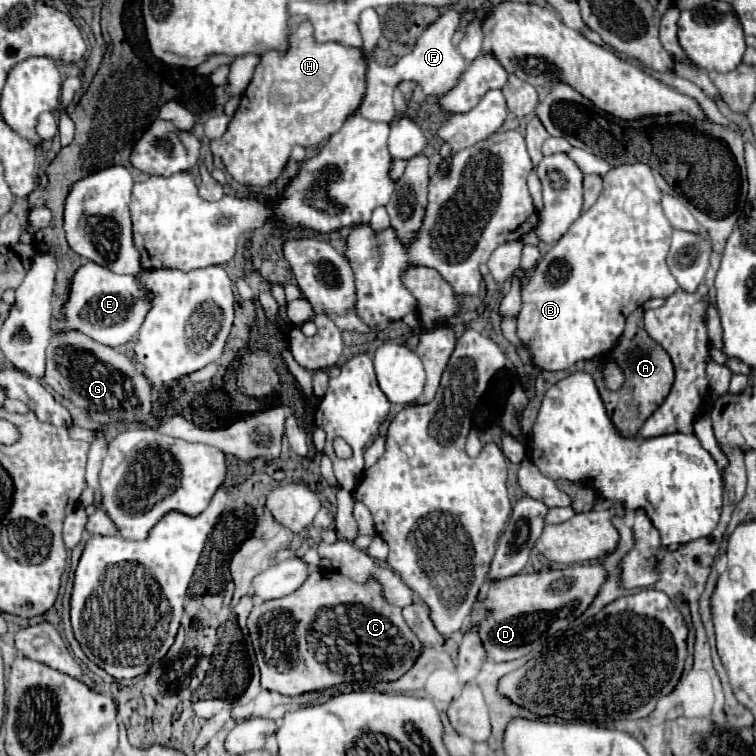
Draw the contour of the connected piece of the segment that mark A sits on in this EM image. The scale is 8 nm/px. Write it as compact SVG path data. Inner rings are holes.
M635 310L627 318L625 332L619 338L619 342L615 344L615 350L611 350L607 356L585 360L583 362L583 370L593 376L595 384L599 388L599 394L601 394L601 398L605 402L607 414L609 414L609 418L613 420L613 424L617 426L617 430L623 436L635 436L637 434L637 430L641 428L641 424L663 404L663 398L669 394L671 384L673 384L673 364L671 364L671 358L643 330L643 310ZM609 360L615 360L617 366L621 370L625 370L625 386L621 386L617 392L609 390L605 386L603 368L605 368L605 362L609 362Z

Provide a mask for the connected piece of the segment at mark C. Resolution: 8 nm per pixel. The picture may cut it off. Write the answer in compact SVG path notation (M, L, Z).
M309 568L305 584L301 584L293 594L253 608L247 618L247 628L261 670L261 686L285 696L325 690L341 682L397 680L413 666L421 648L417 636L407 628L401 608L385 600L381 584L377 584L375 578L357 584L337 572L327 576L319 568Z

